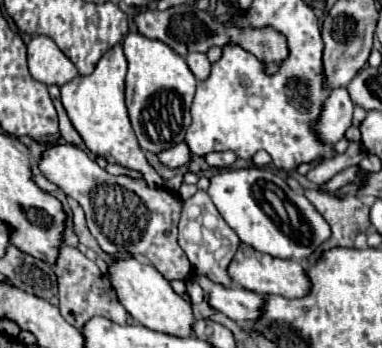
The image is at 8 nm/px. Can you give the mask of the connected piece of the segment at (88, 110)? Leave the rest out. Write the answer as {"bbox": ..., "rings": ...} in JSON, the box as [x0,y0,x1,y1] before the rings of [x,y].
{"bbox":[61,44,163,188],"rings":[[[115,44],[97,64],[93,74],[89,76],[77,76],[75,80],[61,86],[61,102],[69,114],[69,120],[73,122],[75,130],[81,134],[85,146],[105,158],[109,164],[121,164],[129,170],[137,170],[143,174],[145,182],[151,188],[163,186],[161,176],[153,170],[153,166],[147,162],[143,150],[137,144],[137,136],[131,128],[127,108],[125,108],[125,72],[127,72],[127,60],[123,54],[121,44]]]}

